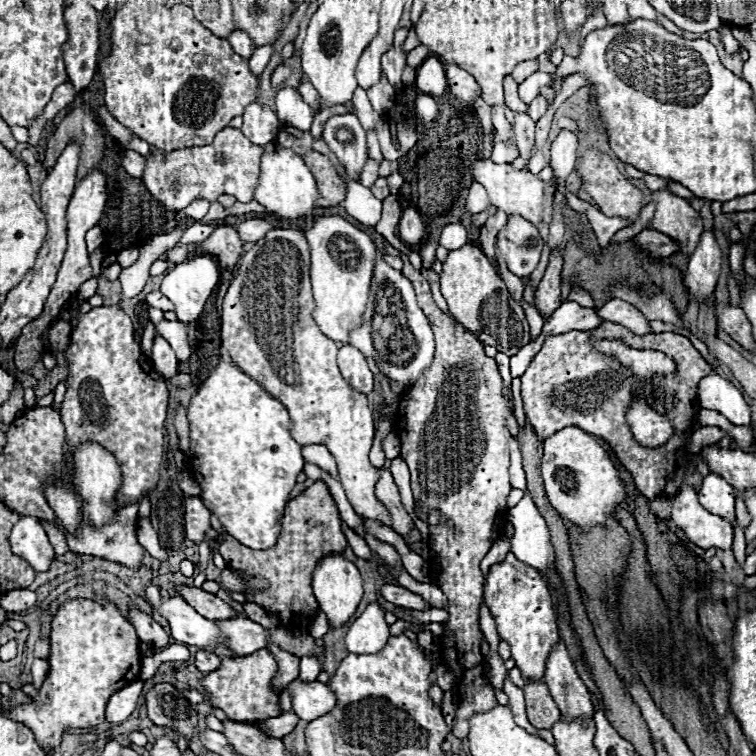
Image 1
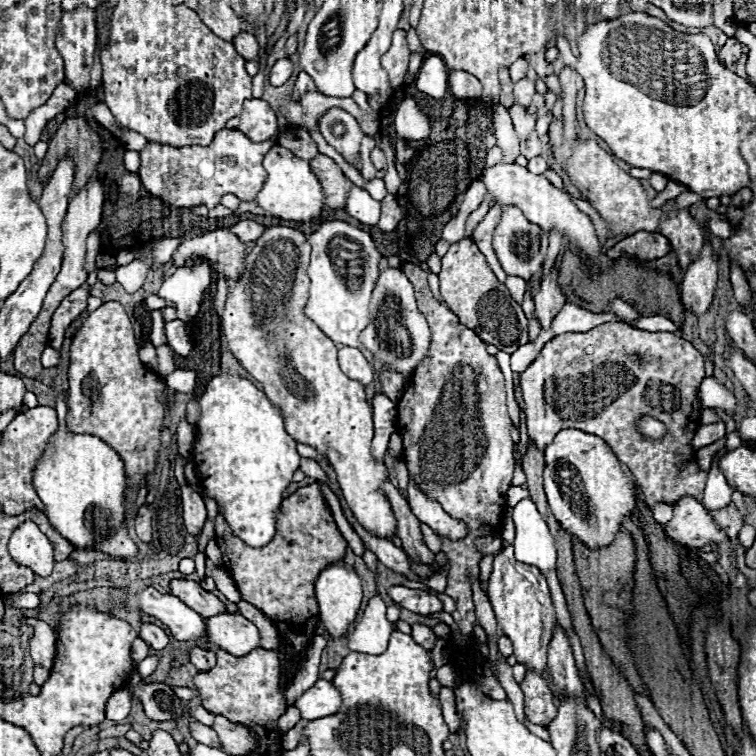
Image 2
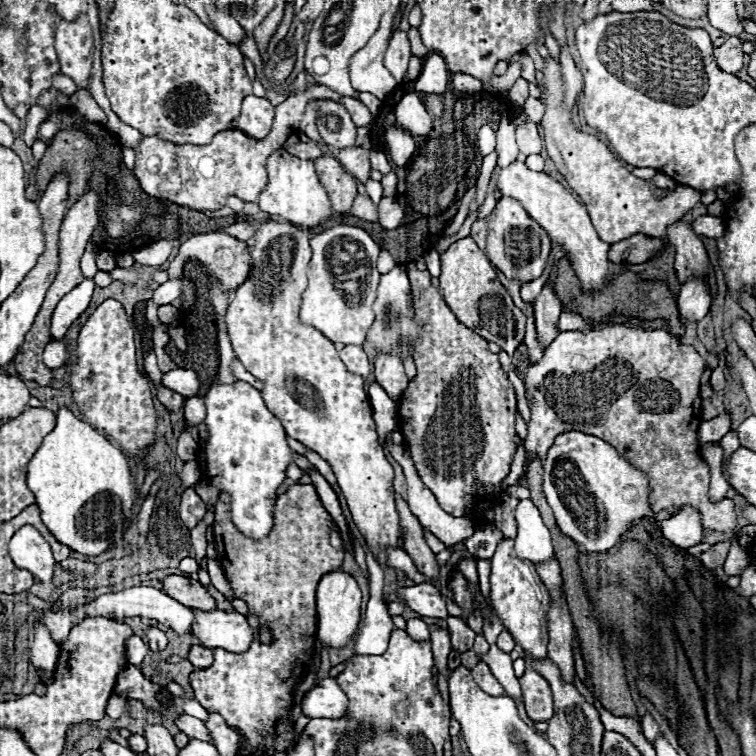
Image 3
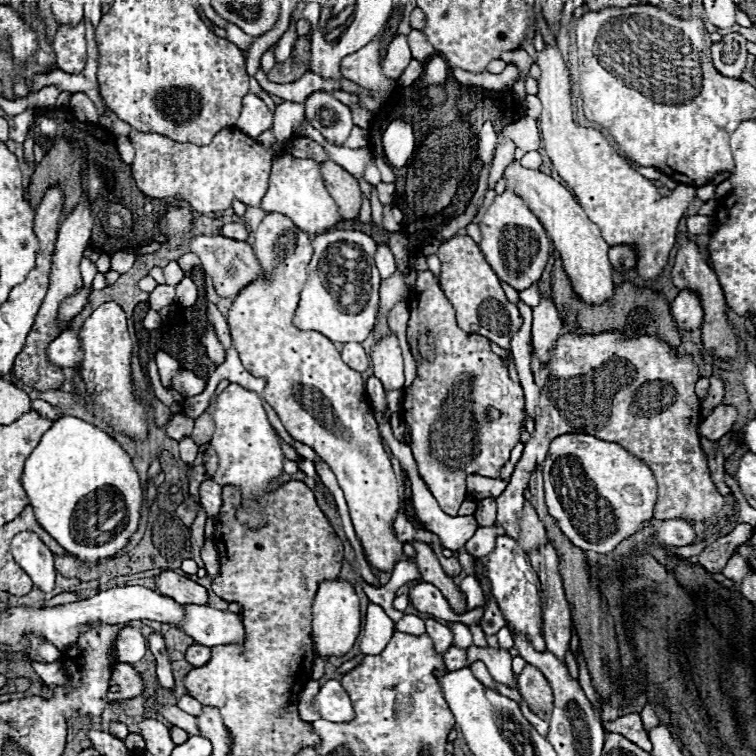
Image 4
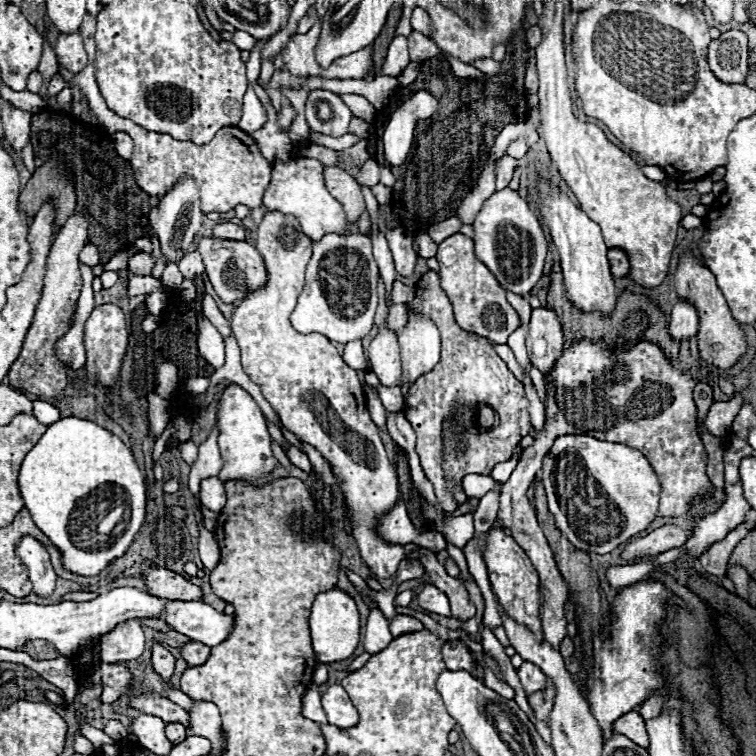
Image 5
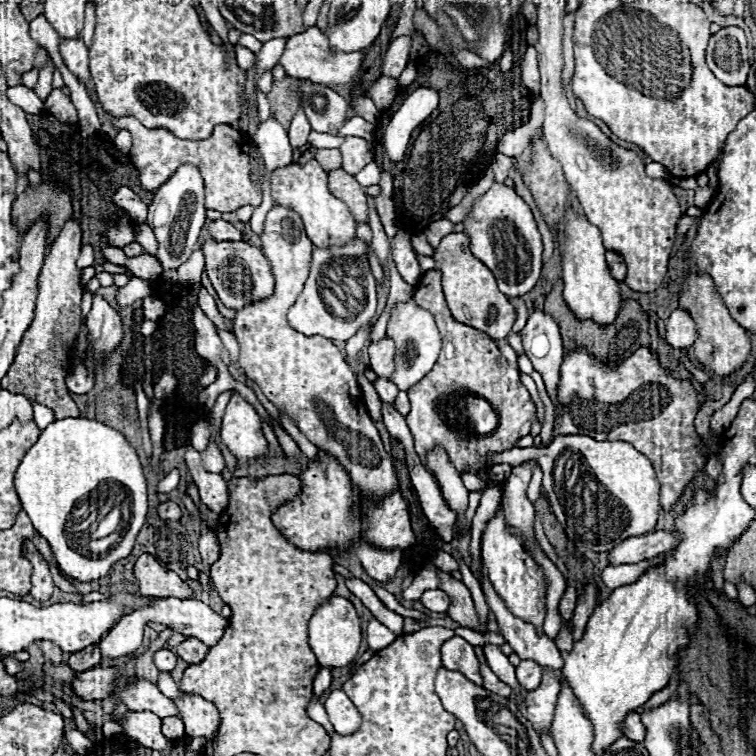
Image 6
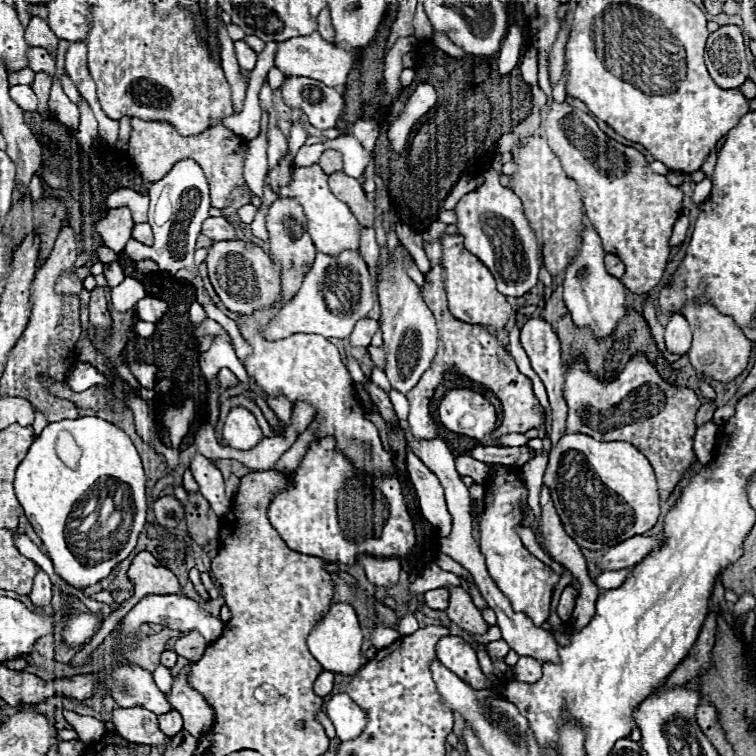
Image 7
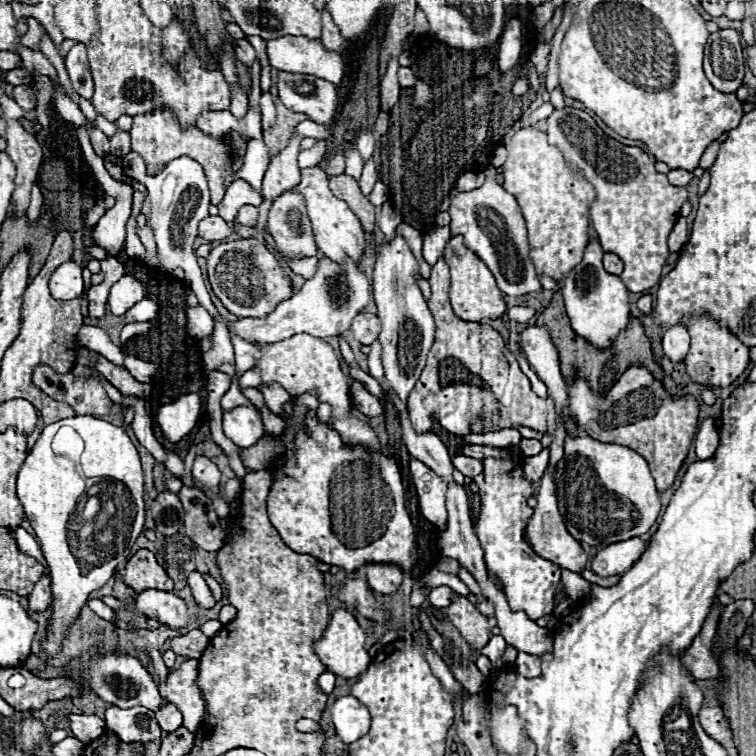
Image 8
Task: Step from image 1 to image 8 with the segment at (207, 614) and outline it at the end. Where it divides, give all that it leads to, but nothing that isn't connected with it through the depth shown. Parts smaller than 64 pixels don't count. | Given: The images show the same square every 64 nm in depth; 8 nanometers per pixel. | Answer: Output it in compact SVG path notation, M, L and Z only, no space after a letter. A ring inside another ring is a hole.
M138 550L134 558L126 564L122 570L122 580L134 588L138 594L142 590L174 590L172 578L166 574L166 570L156 562L154 554L150 550Z

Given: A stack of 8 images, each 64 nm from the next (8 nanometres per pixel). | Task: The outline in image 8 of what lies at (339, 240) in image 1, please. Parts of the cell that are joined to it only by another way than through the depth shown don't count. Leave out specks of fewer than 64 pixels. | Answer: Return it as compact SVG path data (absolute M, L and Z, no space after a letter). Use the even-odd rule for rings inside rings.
M318 256L316 274L304 280L302 288L294 292L290 300L280 302L276 310L270 312L266 318L240 318L232 324L238 336L254 344L280 342L300 332L306 332L318 338L342 336L346 330L350 330L354 316L364 312L370 300L372 300L372 286L366 274L360 270L358 262L354 262L352 258L344 258L344 262L338 264L326 256Z

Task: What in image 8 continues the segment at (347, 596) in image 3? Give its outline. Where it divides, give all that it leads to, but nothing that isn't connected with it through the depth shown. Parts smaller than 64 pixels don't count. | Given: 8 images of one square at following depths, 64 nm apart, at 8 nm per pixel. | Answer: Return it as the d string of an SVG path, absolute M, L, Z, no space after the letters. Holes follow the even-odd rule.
M336 608L322 638L312 646L330 672L344 678L356 678L372 662L364 650L364 638L364 630L358 626L354 614L344 608Z

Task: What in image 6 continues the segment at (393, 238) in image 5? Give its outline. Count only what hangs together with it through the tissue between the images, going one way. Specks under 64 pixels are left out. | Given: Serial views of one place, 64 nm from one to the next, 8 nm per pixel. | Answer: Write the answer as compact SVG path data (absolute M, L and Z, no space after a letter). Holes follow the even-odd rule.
M398 230L390 238L390 246L392 246L392 260L394 260L400 276L408 284L418 284L422 272L420 272L418 260L416 260L416 252L410 246L410 236L404 230Z

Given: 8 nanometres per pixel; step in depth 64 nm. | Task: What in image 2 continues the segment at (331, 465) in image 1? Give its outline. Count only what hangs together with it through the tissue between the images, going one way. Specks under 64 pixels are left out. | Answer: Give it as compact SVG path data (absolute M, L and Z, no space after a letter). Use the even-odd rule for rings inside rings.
M298 444L296 448L298 448L298 454L300 454L302 458L310 458L310 460L326 460L326 462L328 462L328 458L326 458L322 452L318 452L316 448L312 448L312 446Z

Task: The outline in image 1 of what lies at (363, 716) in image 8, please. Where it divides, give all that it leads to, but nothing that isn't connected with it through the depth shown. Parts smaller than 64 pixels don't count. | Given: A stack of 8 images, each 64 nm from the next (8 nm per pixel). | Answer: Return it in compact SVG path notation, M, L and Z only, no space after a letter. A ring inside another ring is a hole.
M294 680L286 686L286 690L292 700L292 712L302 720L314 720L330 712L336 702L334 692L322 682Z

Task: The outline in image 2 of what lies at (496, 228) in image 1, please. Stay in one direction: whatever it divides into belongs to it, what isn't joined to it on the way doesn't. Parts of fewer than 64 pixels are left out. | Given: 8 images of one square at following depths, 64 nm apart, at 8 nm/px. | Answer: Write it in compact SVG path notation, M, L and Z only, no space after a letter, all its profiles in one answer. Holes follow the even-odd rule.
M496 204L494 208L490 208L488 216L476 226L476 230L472 234L472 240L476 242L476 246L480 248L480 252L488 258L488 264L494 270L494 274L498 280L505 283L507 274L504 274L504 270L500 268L500 262L498 262L498 258L494 254L494 248L492 248L492 236L494 236L494 230L496 230L500 218L502 218L502 208Z

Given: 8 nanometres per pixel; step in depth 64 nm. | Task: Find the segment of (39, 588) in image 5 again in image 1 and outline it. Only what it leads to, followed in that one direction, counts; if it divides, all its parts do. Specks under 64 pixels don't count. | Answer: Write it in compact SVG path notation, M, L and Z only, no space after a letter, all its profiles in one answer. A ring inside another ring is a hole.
M20 516L12 528L10 544L14 554L26 558L36 572L48 572L54 560L54 548L48 542L46 530L40 520L30 516Z

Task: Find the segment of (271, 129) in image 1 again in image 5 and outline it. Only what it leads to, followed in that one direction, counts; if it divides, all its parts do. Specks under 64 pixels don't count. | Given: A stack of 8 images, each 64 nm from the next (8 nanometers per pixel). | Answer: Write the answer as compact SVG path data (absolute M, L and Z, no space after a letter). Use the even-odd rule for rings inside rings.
M252 86L248 88L248 92L244 94L244 110L242 110L242 118L238 122L238 128L246 134L254 134L256 130L260 130L264 124L268 122L266 118L266 110L262 106L262 102L258 100L258 96L254 94Z

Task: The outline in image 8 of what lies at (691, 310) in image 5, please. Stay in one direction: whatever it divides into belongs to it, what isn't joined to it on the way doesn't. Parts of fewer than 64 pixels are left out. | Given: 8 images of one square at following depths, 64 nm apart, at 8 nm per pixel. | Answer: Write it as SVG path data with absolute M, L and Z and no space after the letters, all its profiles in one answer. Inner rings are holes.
M684 324L670 326L662 336L662 346L664 346L666 356L672 362L682 362L688 354L688 348L690 348L690 336L688 336L686 326Z

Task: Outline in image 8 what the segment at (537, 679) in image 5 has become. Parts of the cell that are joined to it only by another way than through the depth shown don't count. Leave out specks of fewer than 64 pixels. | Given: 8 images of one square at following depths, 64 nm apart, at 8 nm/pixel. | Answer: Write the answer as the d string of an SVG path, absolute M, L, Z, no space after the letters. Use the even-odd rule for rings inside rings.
M518 654L514 662L514 670L524 678L538 678L540 676L540 658L530 654Z

